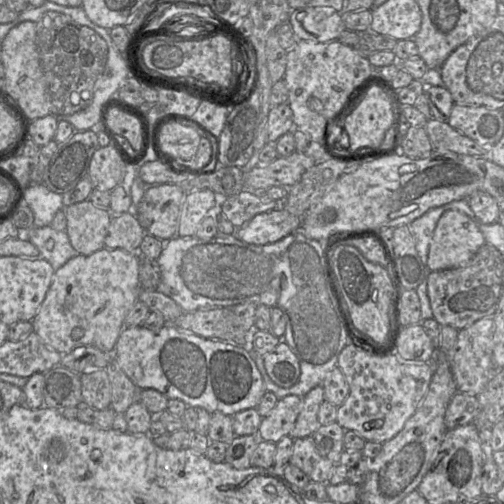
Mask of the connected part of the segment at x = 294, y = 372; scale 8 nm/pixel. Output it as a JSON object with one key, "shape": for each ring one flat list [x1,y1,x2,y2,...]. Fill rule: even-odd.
{"shape":[[285,341,263,356,264,366,270,379,280,387,290,388,300,377,300,363]]}

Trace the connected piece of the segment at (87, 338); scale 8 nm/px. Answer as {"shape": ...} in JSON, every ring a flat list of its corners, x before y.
{"shape":[[102,249,90,255,77,255,55,271,52,283,36,316,33,331,62,355,81,346,112,351,125,317,139,300,139,254,122,249]]}

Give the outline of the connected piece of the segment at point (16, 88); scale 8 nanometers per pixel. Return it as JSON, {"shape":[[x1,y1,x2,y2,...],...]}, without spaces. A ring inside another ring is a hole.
{"shape":[[23,21,11,28,2,41,1,56,5,71,3,88,24,116,28,120,34,120,49,115,51,102,36,45,36,24,32,21]]}

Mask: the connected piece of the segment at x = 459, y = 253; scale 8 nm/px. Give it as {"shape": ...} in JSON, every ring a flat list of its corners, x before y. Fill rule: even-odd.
{"shape":[[448,210,434,230,428,252,430,271,466,266,486,243,477,224,464,213]]}

